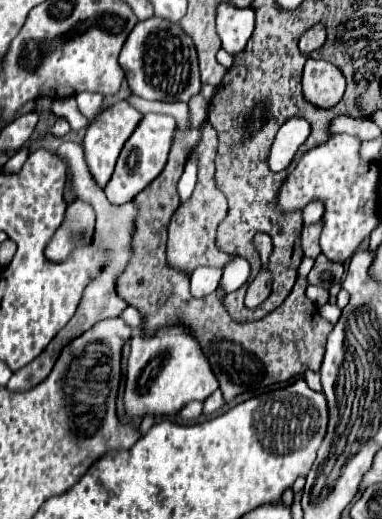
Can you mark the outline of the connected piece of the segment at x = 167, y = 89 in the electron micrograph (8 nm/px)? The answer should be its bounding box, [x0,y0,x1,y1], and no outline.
[120,17,200,101]

